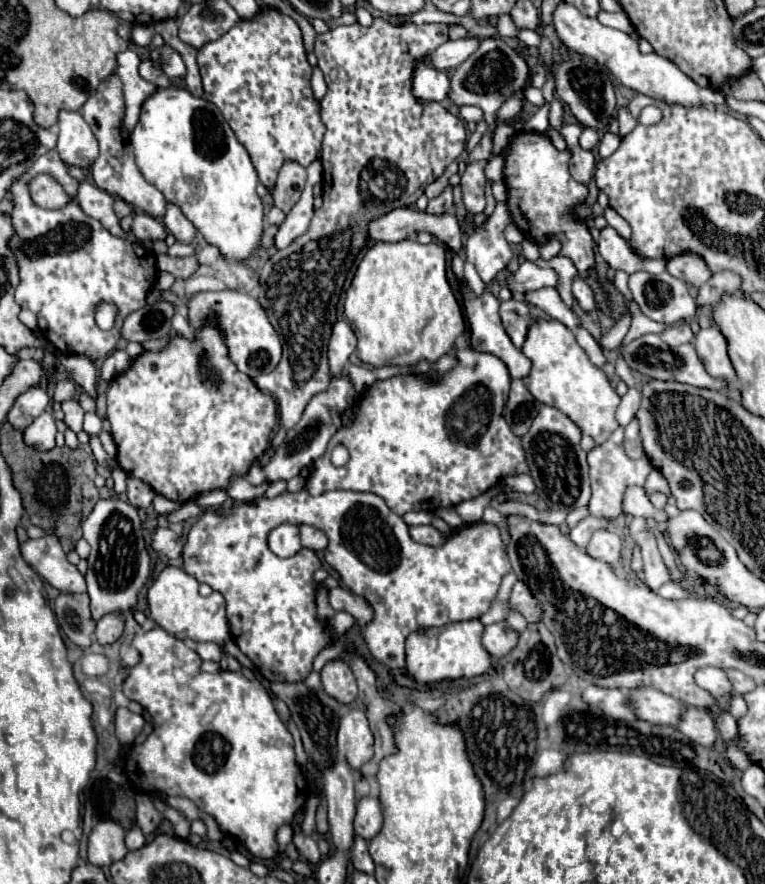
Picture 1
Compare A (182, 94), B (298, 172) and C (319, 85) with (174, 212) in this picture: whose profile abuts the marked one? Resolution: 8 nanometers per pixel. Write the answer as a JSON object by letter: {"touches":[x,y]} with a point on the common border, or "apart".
{"A":{"touches":[185,216]},"B":"apart","C":"apart"}

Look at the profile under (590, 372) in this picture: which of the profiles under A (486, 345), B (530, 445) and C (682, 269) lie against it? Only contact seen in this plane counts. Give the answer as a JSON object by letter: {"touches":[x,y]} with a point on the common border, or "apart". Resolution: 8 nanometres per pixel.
{"A":{"touches":[530,362]},"B":{"touches":[566,416]},"C":"apart"}

